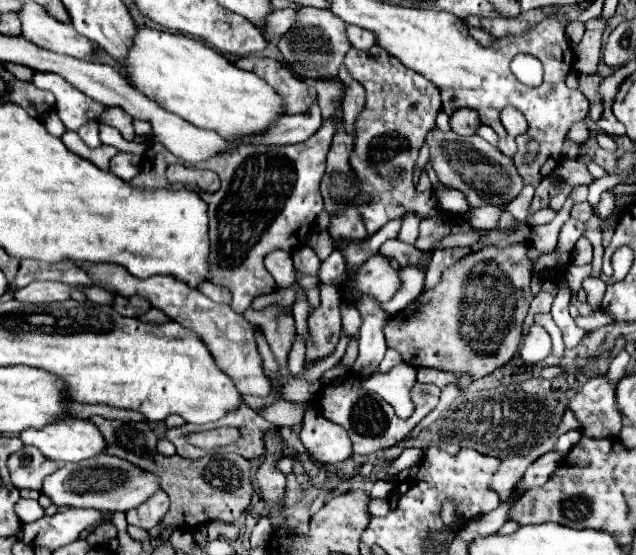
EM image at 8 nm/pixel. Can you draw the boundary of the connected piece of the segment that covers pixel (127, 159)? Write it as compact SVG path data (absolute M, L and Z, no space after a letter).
M118 152L110 162L110 172L114 176L122 178L124 182L130 182L140 172L140 162L142 162L142 158L136 156L136 154Z

